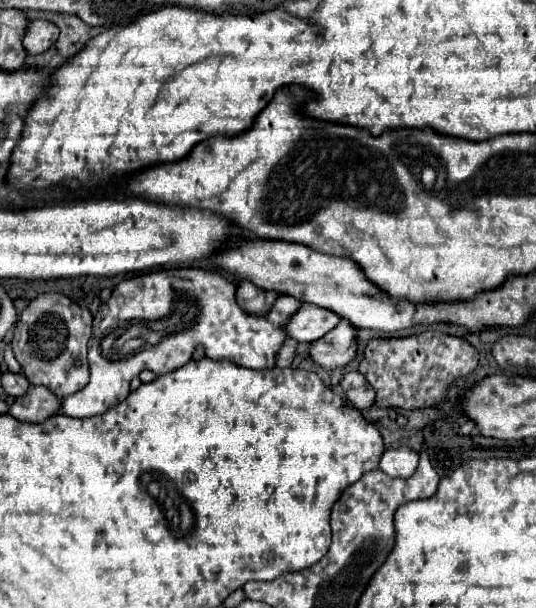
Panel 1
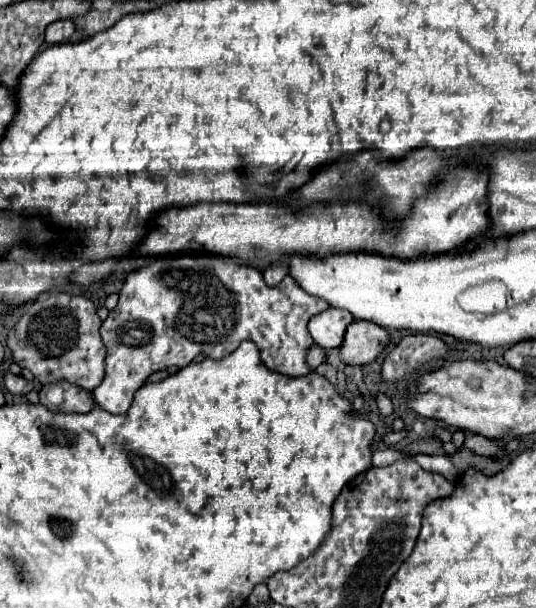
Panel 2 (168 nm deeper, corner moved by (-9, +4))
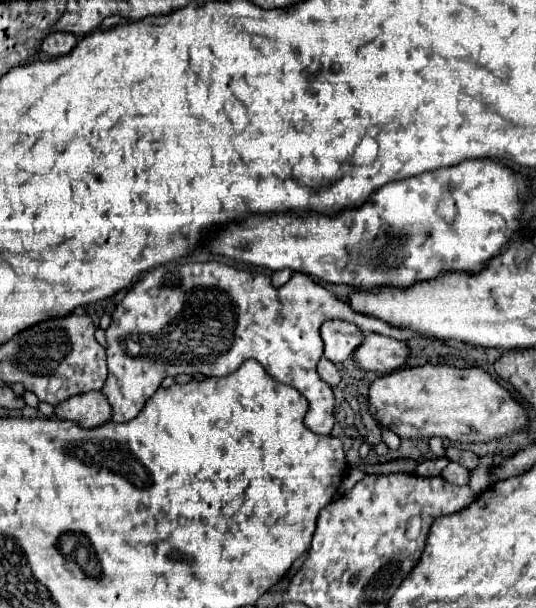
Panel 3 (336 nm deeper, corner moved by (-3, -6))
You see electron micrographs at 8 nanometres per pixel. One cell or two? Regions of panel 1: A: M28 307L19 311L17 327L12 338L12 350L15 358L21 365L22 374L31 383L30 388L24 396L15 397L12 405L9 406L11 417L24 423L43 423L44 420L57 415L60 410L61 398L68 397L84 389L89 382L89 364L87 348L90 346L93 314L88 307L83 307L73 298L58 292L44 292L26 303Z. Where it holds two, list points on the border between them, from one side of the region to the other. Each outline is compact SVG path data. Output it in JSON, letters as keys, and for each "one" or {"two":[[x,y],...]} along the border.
{"A":{"two":[[31,385],[45,386],[60,398]]}}

